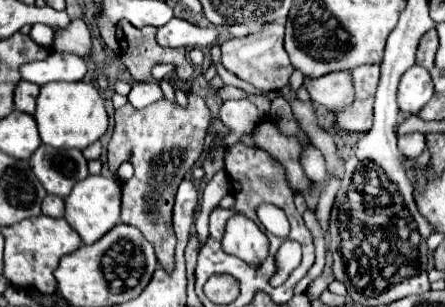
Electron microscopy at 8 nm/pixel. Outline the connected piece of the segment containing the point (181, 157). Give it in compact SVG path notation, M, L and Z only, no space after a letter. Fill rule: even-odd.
M189 95L189 105L179 107L167 99L137 109L129 103L115 109L115 131L107 149L107 165L111 175L117 175L117 167L123 161L133 163L135 175L121 183L123 205L121 205L121 221L137 227L143 237L153 245L159 267L167 273L175 269L175 231L171 229L171 211L173 199L179 183L185 173L199 159L207 135L211 115L203 99L197 95Z

